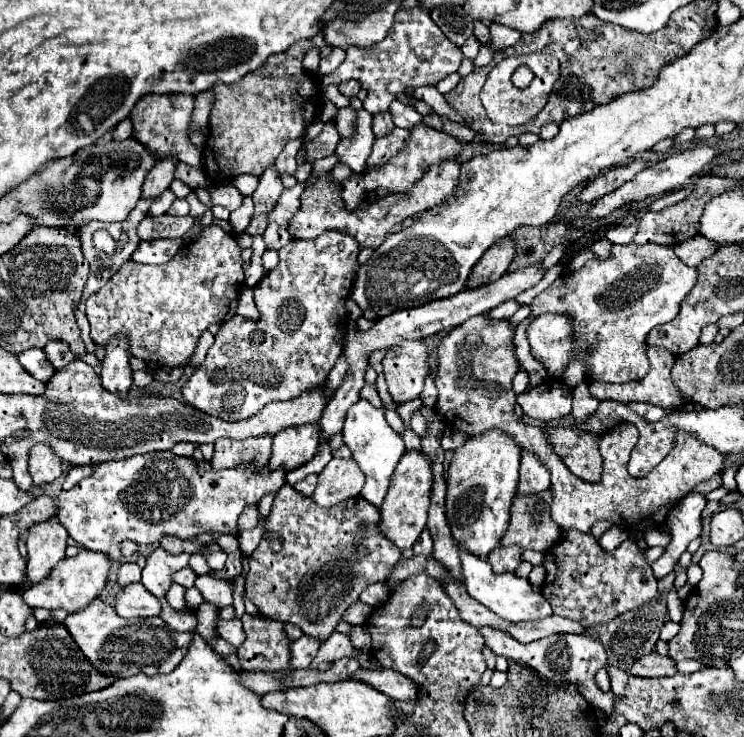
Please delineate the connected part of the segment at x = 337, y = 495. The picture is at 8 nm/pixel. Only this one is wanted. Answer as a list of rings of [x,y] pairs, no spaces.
[[[331,458],[331,462],[319,474],[317,488],[313,492],[313,500],[319,506],[335,506],[343,500],[359,496],[365,484],[365,476],[361,474],[357,462],[353,458]]]

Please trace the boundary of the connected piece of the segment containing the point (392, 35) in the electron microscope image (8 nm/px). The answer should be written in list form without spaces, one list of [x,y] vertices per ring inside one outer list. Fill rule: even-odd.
[[[415,6],[411,10],[399,10],[393,26],[385,40],[369,46],[369,48],[347,48],[345,60],[341,66],[331,74],[321,74],[321,90],[331,84],[339,84],[343,80],[357,80],[363,90],[367,90],[367,98],[363,102],[365,110],[371,114],[385,112],[389,104],[397,98],[397,94],[407,92],[409,88],[415,90],[419,86],[435,86],[445,76],[457,72],[463,60],[461,50],[447,40],[447,36],[437,28],[431,20],[429,12]]]

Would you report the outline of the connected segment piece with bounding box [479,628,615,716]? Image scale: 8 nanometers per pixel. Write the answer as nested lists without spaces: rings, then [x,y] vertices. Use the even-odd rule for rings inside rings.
[[[481,628],[479,632],[485,638],[485,646],[489,646],[497,656],[505,656],[505,658],[509,658],[517,664],[529,666],[541,678],[545,678],[547,682],[553,682],[557,686],[571,682],[581,690],[581,696],[583,696],[583,688],[587,688],[585,690],[585,700],[589,700],[591,706],[601,708],[606,716],[613,713],[614,694],[601,692],[595,684],[595,672],[607,666],[607,654],[605,654],[601,642],[597,642],[595,638],[581,636],[581,634],[553,634],[553,636],[547,636],[543,640],[535,640],[531,644],[519,644],[515,638],[511,638],[507,632],[501,632],[501,630]]]

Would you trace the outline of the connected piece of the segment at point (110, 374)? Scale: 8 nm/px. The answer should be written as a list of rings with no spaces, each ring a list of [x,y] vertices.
[[[117,336],[105,346],[105,360],[103,360],[103,370],[101,370],[101,380],[103,388],[109,390],[111,394],[125,396],[131,388],[133,382],[133,372],[129,368],[129,342],[125,336]]]

